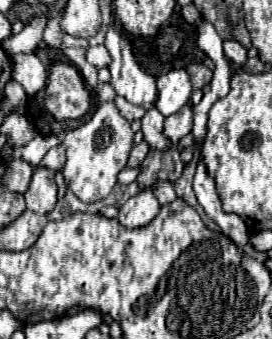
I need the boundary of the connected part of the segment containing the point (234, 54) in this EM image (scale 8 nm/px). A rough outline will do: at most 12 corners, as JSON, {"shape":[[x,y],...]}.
{"shape":[[223,40],[225,58],[247,62],[247,50],[237,40]]}

